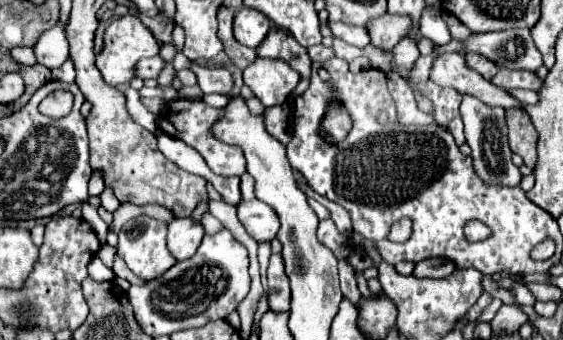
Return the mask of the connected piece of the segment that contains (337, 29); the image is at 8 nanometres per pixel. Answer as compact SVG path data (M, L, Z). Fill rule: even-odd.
M328 23L334 37L346 41L346 43L352 43L352 45L368 45L370 43L370 37L366 33L366 29L362 27L350 27L350 25L344 25L344 23Z

